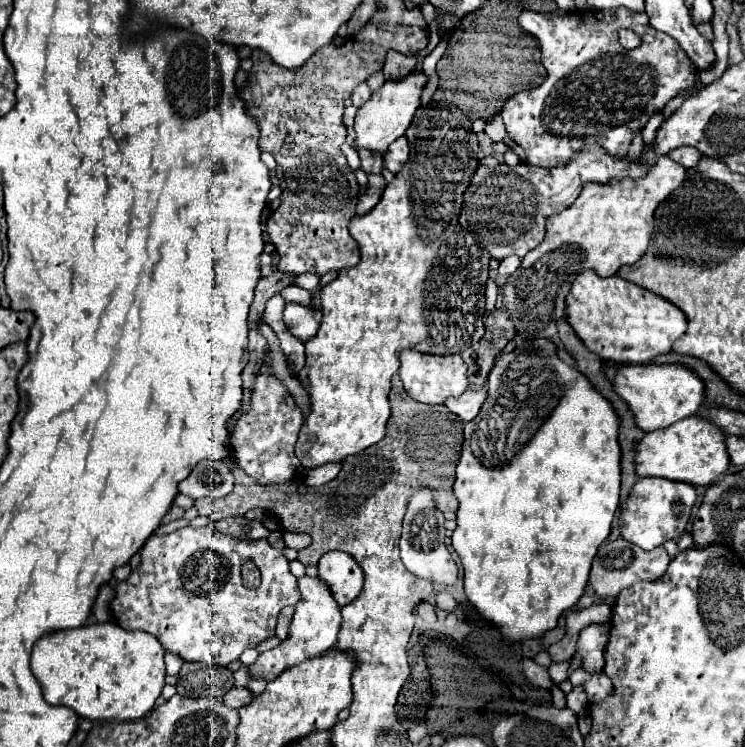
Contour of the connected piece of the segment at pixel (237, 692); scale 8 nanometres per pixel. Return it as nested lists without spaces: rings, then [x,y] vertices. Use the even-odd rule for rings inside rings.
[[[232,688],[226,696],[224,696],[224,702],[232,708],[242,708],[246,704],[252,702],[252,692],[248,688]]]

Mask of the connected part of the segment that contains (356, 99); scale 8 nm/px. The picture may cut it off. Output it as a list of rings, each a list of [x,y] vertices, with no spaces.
[[[360,84],[360,86],[352,92],[352,104],[354,104],[356,108],[360,108],[362,104],[366,104],[366,102],[370,100],[370,96],[372,96],[372,90],[370,90],[366,84]]]

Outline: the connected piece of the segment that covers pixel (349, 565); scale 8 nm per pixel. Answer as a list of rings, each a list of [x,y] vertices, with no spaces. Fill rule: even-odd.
[[[326,552],[318,562],[318,576],[330,586],[340,606],[352,602],[364,586],[364,572],[360,564],[346,552]]]

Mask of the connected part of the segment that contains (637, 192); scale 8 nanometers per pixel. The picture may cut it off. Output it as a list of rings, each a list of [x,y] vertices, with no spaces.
[[[648,148],[642,154],[642,162],[648,162],[648,172],[642,178],[624,178],[608,184],[588,182],[574,204],[570,204],[560,214],[552,214],[546,222],[546,238],[534,248],[526,258],[522,258],[520,268],[504,284],[504,308],[516,324],[518,334],[536,338],[554,338],[556,320],[564,316],[566,296],[572,288],[574,278],[584,270],[596,270],[600,276],[614,276],[620,266],[636,262],[648,248],[654,232],[654,212],[686,178],[686,168],[674,162],[668,154],[656,156],[656,148]]]

